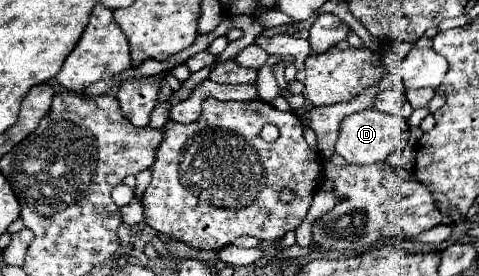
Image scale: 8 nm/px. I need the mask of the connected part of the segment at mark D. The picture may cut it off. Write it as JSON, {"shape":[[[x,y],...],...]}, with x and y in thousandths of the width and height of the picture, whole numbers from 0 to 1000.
{"shape":[[[766,395],[741,417],[729,417],[712,438],[712,482],[699,518],[699,547],[737,598],[775,598],[787,583],[804,583],[820,547],[833,547],[850,529],[854,453],[833,417],[795,409],[783,395]]]}

